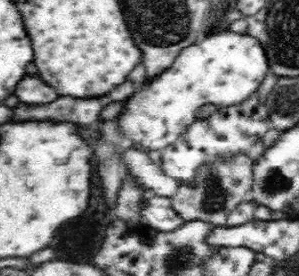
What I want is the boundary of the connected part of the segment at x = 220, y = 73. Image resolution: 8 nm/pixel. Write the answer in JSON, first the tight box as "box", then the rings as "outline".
{"box":[113,28,268,155],"outline":[[[226,28],[208,32],[194,45],[187,45],[180,49],[178,57],[168,69],[158,73],[154,79],[148,79],[146,83],[138,85],[138,91],[128,95],[122,101],[122,107],[113,117],[119,137],[130,142],[130,146],[138,147],[138,150],[151,152],[154,155],[166,150],[173,145],[178,137],[186,131],[188,126],[197,118],[198,108],[205,103],[216,103],[217,106],[227,106],[242,101],[249,93],[257,89],[268,67],[262,47],[249,35],[240,35]]]}

